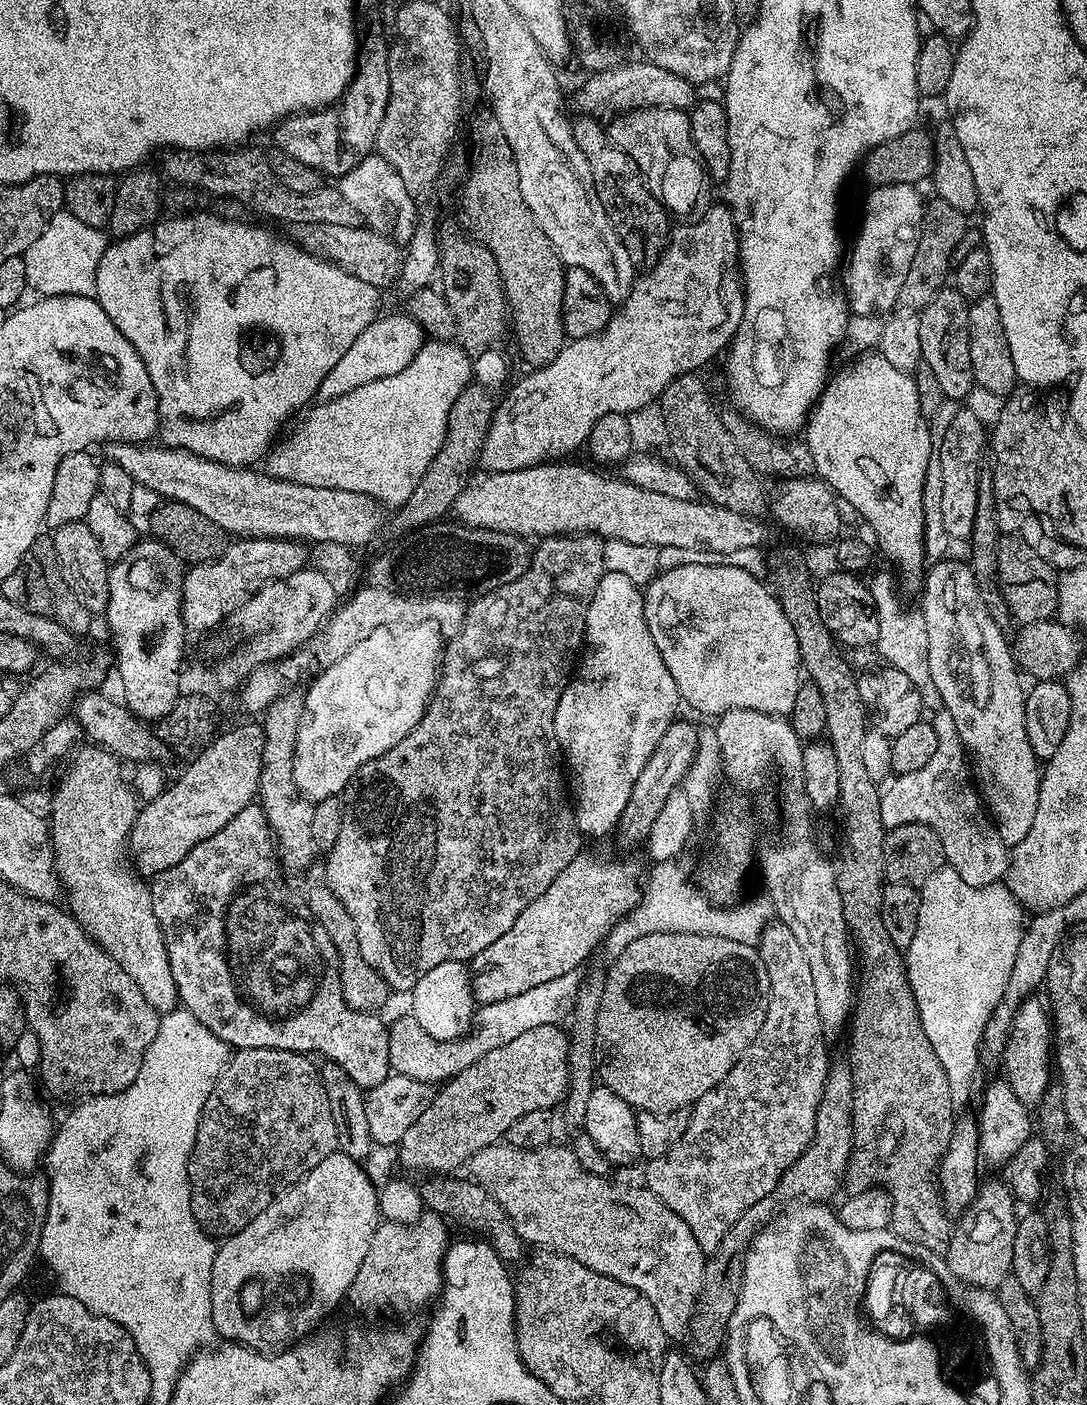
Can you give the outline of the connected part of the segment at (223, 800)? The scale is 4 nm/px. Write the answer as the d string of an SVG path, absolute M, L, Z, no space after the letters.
M263 723L240 724L223 732L195 753L197 756L185 766L176 784L169 783L160 797L147 801L137 811L128 843L131 863L141 877L151 878L170 870L170 866L178 866L198 842L218 834L234 814L246 810L257 799L264 749Z

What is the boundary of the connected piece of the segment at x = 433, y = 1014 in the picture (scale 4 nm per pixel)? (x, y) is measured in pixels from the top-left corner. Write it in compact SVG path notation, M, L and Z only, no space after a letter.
M451 960L434 966L434 970L426 970L422 978L412 987L411 1015L430 1034L430 1038L445 1042L455 1042L473 1027L474 1013L478 1008L478 1001L472 994L472 978L470 968L463 960Z

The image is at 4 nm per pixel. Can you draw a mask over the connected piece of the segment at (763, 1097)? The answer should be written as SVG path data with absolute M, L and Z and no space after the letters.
M772 922L760 935L758 951L766 966L766 974L770 978L768 1009L766 1018L762 1022L762 1030L758 1030L754 1042L742 1054L742 1058L738 1058L738 1062L732 1067L730 1074L726 1074L726 1078L722 1078L722 1082L718 1082L718 1086L704 1095L691 1109L688 1129L682 1134L679 1142L668 1151L667 1157L663 1160L647 1161L648 1169L644 1172L643 1183L667 1208L674 1210L674 1214L678 1214L678 1218L682 1218L682 1222L686 1222L686 1226L690 1226L690 1234L694 1234L694 1238L698 1238L698 1246L702 1246L705 1254L711 1254L718 1250L718 1246L722 1242L722 1238L726 1238L730 1226L734 1226L734 1222L738 1222L738 1218L742 1218L742 1214L746 1214L746 1210L750 1210L750 1206L754 1206L754 1202L770 1196L773 1190L779 1186L782 1174L786 1174L788 1167L808 1149L814 1138L814 1122L818 1118L818 1104L822 1102L822 1090L826 1086L830 1067L828 1048L824 1045L826 1033L818 1018L818 998L814 998L814 978L810 975L810 961L806 959L806 954L802 951L798 938L794 938L794 934L790 934L790 930L785 924Z

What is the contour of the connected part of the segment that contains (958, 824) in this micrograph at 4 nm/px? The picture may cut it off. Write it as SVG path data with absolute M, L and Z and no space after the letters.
M943 710L937 711L930 722L934 726L934 734L938 734L938 747L934 750L934 758L930 758L930 762L926 762L922 770L899 773L895 777L896 781L888 789L883 789L880 809L885 829L897 828L903 824L930 826L942 842L947 867L954 869L962 878L962 882L966 882L966 886L988 888L991 884L1001 883L1008 874L1010 848L996 833L996 825L992 823L980 799L980 793L974 787L964 743L962 738L958 738L958 726L954 726L954 718L950 718L950 714Z

